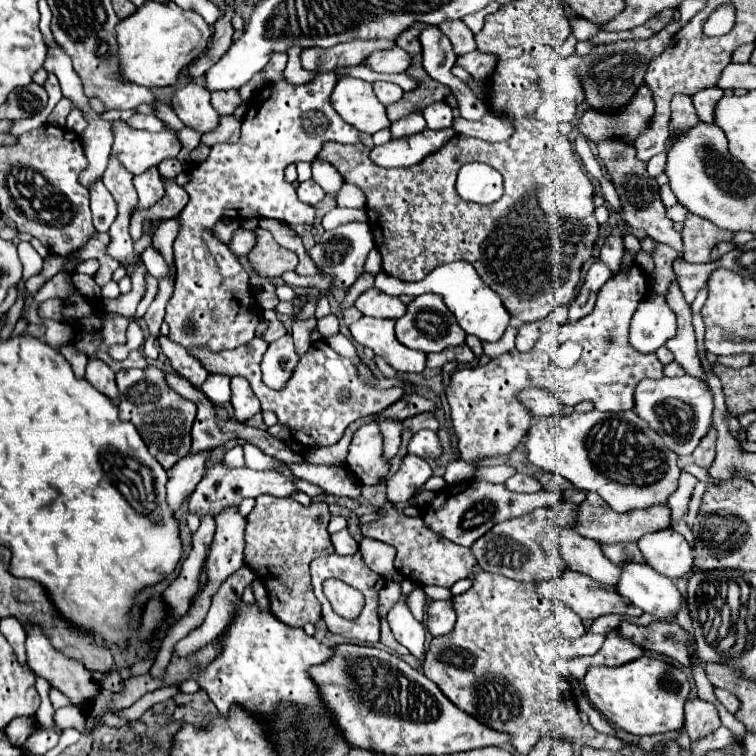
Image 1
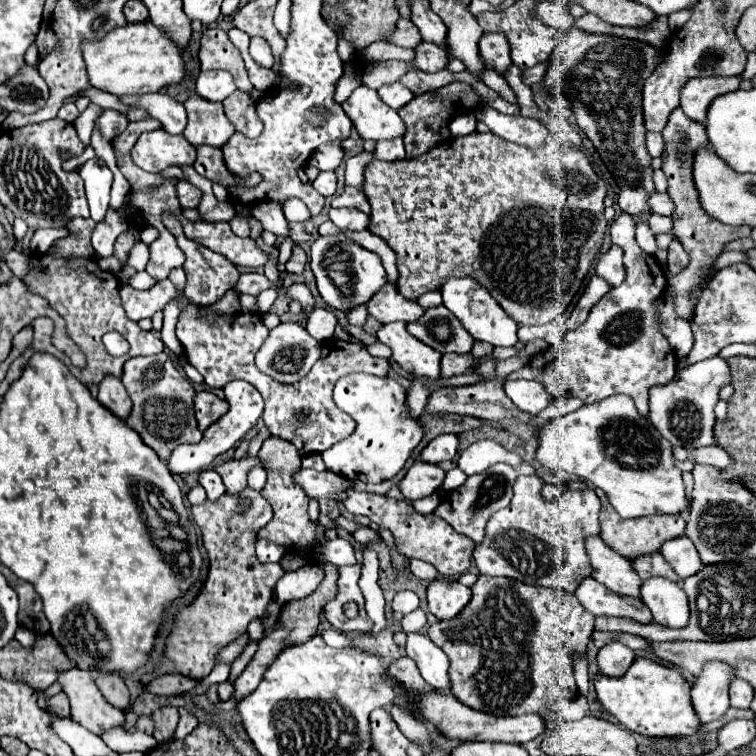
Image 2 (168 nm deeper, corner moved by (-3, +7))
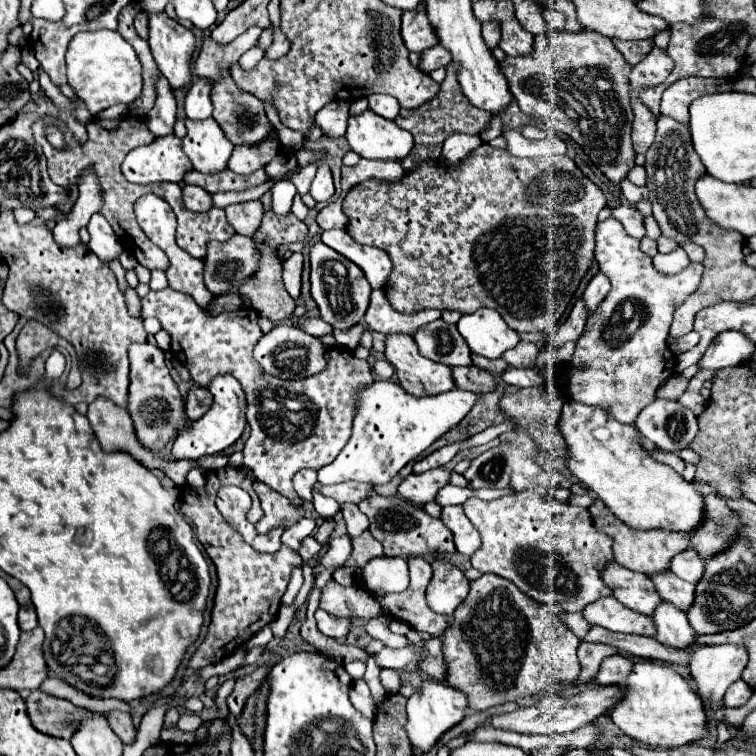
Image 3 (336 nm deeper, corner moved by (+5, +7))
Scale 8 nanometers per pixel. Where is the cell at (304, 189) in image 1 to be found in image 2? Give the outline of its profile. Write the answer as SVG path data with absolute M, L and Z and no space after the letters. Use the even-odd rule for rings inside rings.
M333 171L319 173L319 177L313 181L313 187L315 187L323 197L335 195L335 189L337 189L337 177L335 177L335 173L333 173Z

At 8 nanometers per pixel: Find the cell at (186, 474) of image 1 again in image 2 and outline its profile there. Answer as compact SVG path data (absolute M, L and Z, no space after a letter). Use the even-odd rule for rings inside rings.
M231 381L231 383L227 383L223 387L223 391L225 391L225 401L229 403L229 411L221 419L217 419L211 427L205 429L203 439L197 445L179 445L171 453L169 471L173 475L193 475L193 473L199 473L203 469L209 469L211 461L215 457L223 455L225 451L229 451L251 427L255 427L257 419L261 417L261 413L263 413L263 397L251 383Z

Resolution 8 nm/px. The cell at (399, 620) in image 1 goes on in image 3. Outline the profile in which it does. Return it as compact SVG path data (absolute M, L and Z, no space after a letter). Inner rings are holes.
M423 679L421 687L407 701L405 729L407 729L409 741L415 747L419 747L423 753L427 753L447 729L451 729L455 723L459 723L465 717L465 707L467 707L467 697L459 689L453 689L435 679Z

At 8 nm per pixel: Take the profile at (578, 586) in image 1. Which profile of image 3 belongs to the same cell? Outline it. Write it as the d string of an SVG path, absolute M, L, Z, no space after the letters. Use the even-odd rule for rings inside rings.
M613 595L601 597L589 607L585 607L583 617L591 625L601 625L609 631L619 631L619 633L637 633L637 635L651 635L655 633L655 625L647 615L641 615L621 603Z

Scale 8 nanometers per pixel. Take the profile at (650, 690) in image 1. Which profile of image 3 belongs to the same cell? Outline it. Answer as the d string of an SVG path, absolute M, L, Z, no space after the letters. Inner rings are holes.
M649 661L637 663L629 675L629 683L623 687L625 695L621 703L613 707L611 721L635 741L659 749L673 749L707 735L703 701L671 665L655 665Z

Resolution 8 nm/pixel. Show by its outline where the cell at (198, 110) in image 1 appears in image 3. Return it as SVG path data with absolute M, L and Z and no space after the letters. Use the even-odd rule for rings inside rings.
M185 119L187 135L183 137L183 153L191 159L193 167L201 173L213 173L227 167L233 145L225 139L215 119L193 121Z

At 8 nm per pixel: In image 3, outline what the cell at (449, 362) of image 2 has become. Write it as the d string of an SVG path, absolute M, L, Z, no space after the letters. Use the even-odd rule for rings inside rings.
M469 365L469 367L453 367L453 381L457 389L467 389L467 391L475 391L475 393L489 393L495 389L497 381L491 373L479 369L477 365Z

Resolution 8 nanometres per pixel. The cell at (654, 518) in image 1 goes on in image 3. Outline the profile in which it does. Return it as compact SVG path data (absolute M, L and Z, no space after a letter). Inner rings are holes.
M597 499L589 507L589 513L593 517L593 525L597 531L607 533L613 539L613 557L619 565L639 571L639 573L661 573L669 567L669 561L673 555L689 547L689 535L681 535L679 531L633 531L625 523L613 517L613 513Z

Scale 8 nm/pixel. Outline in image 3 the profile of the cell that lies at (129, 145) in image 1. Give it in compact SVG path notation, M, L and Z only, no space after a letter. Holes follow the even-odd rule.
M165 135L155 137L149 145L129 151L121 169L131 183L179 183L183 175L193 169L193 165L181 151L181 139L175 135Z

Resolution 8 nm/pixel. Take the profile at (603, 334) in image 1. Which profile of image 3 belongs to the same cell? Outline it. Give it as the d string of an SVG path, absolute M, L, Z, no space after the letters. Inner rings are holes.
M613 217L597 223L595 243L595 259L609 277L611 291L601 307L589 315L571 361L559 367L557 375L569 399L601 407L619 423L633 425L639 411L657 399L659 385L675 373L675 357L667 347L669 325L677 303L683 303L697 289L703 265L689 263L677 275L657 273L651 257L639 249L639 241L627 235Z

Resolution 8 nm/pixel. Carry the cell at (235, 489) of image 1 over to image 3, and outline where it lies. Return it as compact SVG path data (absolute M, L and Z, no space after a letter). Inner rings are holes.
M345 481L345 483L337 483L337 485L335 483L333 485L315 483L313 489L325 497L333 497L339 505L343 505L343 503L359 503L361 499L365 499L371 493L373 485L359 483L359 481Z

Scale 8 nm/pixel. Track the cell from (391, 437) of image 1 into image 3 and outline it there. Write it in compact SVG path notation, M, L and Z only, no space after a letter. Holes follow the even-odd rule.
M387 335L385 357L395 365L399 385L409 395L437 395L455 387L449 367L423 357L409 335Z

